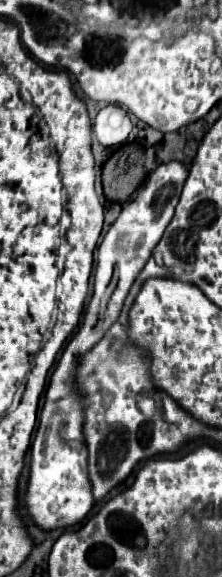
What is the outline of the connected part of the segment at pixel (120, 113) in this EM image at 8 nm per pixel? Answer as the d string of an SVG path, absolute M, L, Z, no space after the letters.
M108 104L94 120L94 136L106 148L124 146L132 132L132 120L124 108Z

